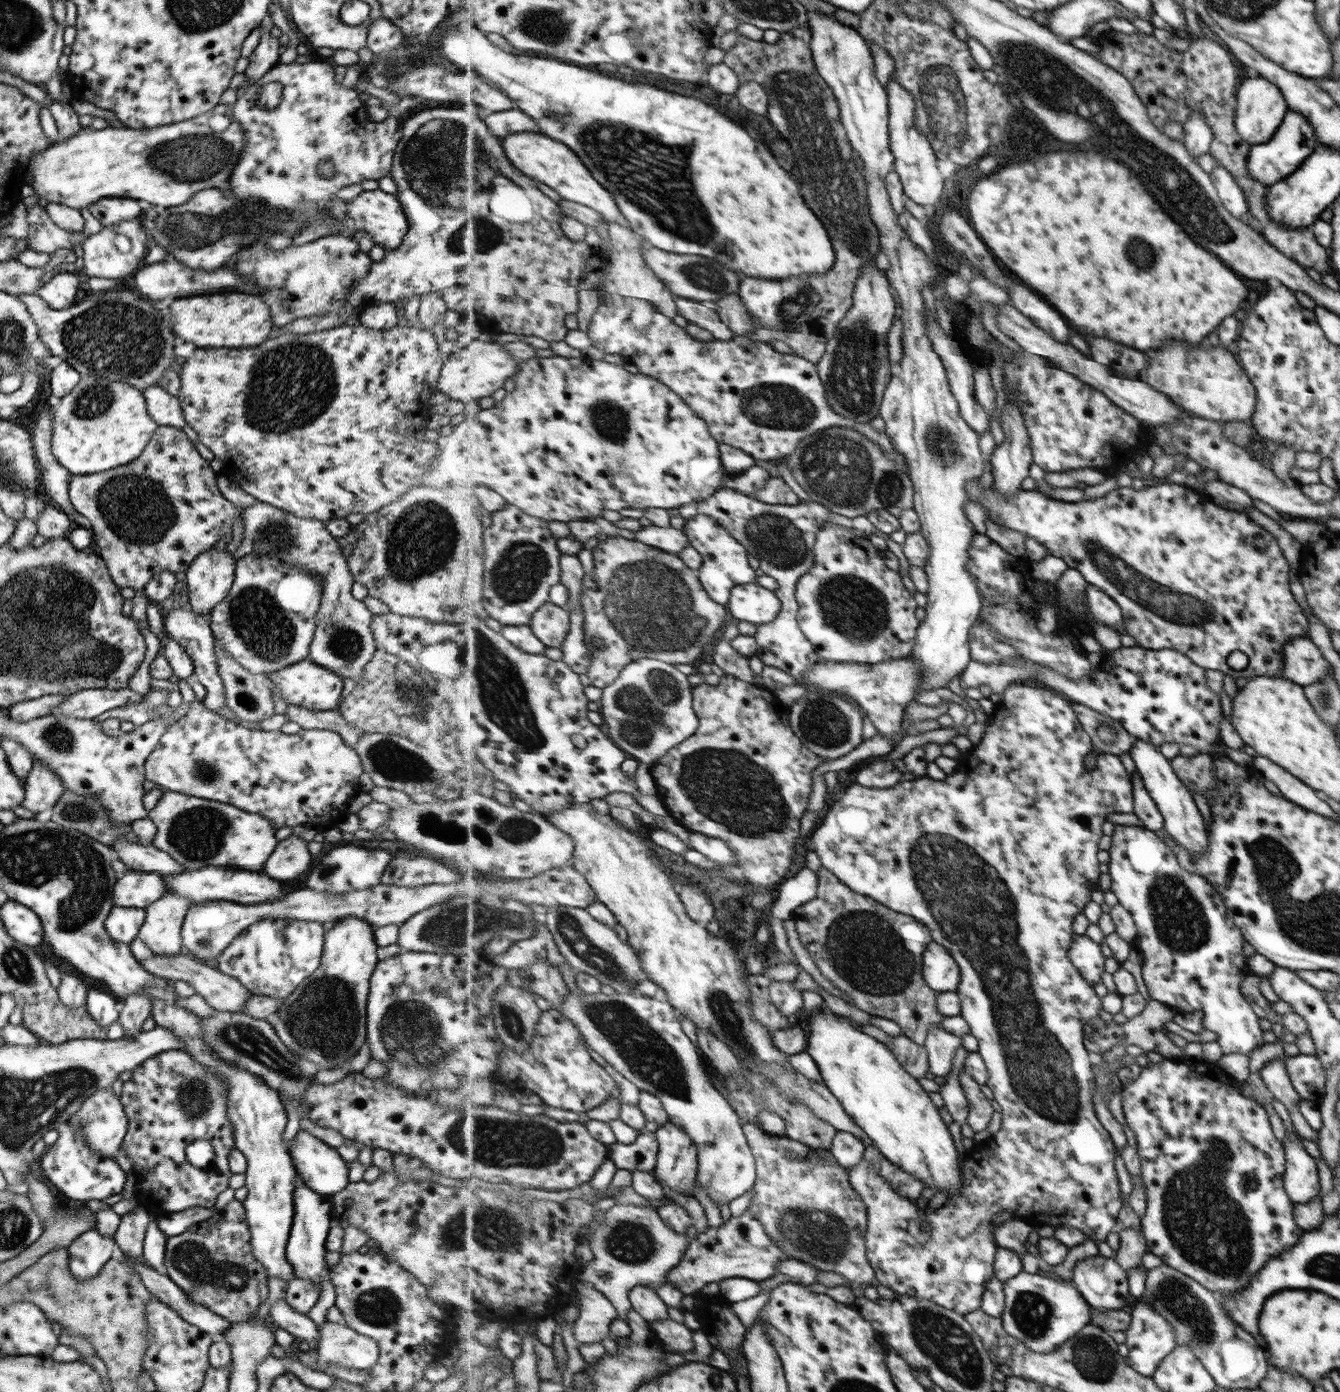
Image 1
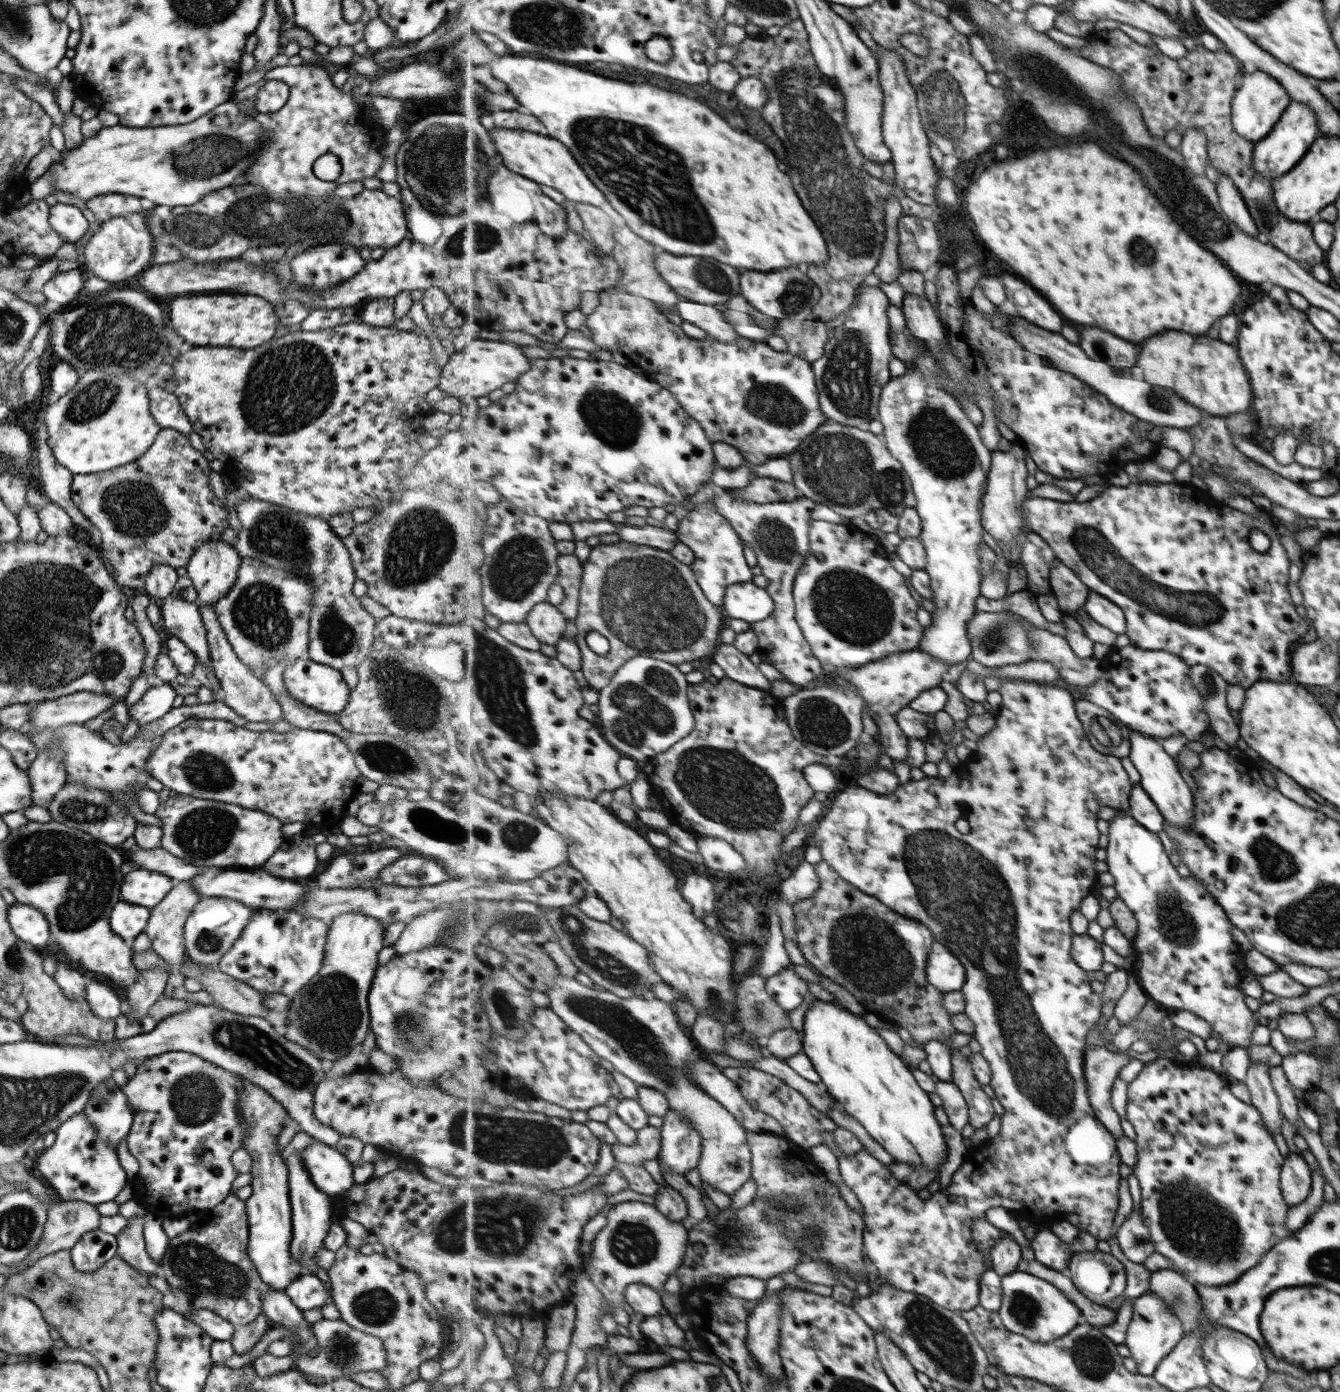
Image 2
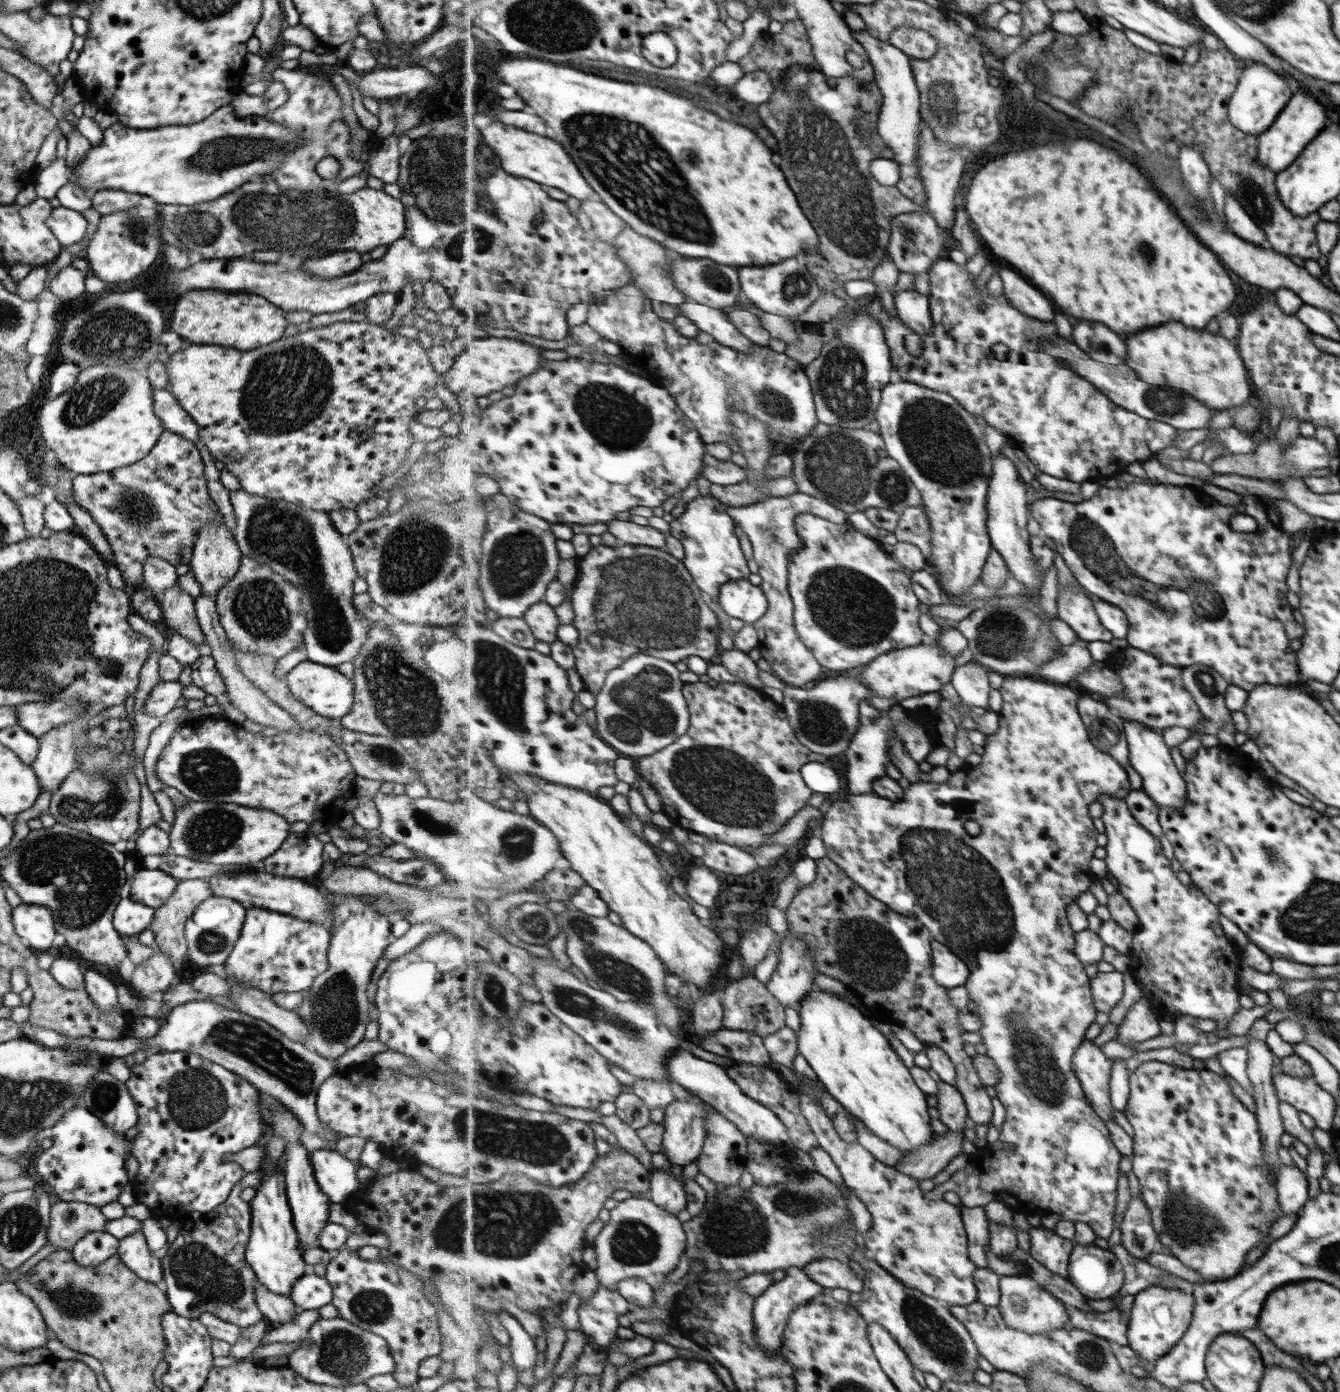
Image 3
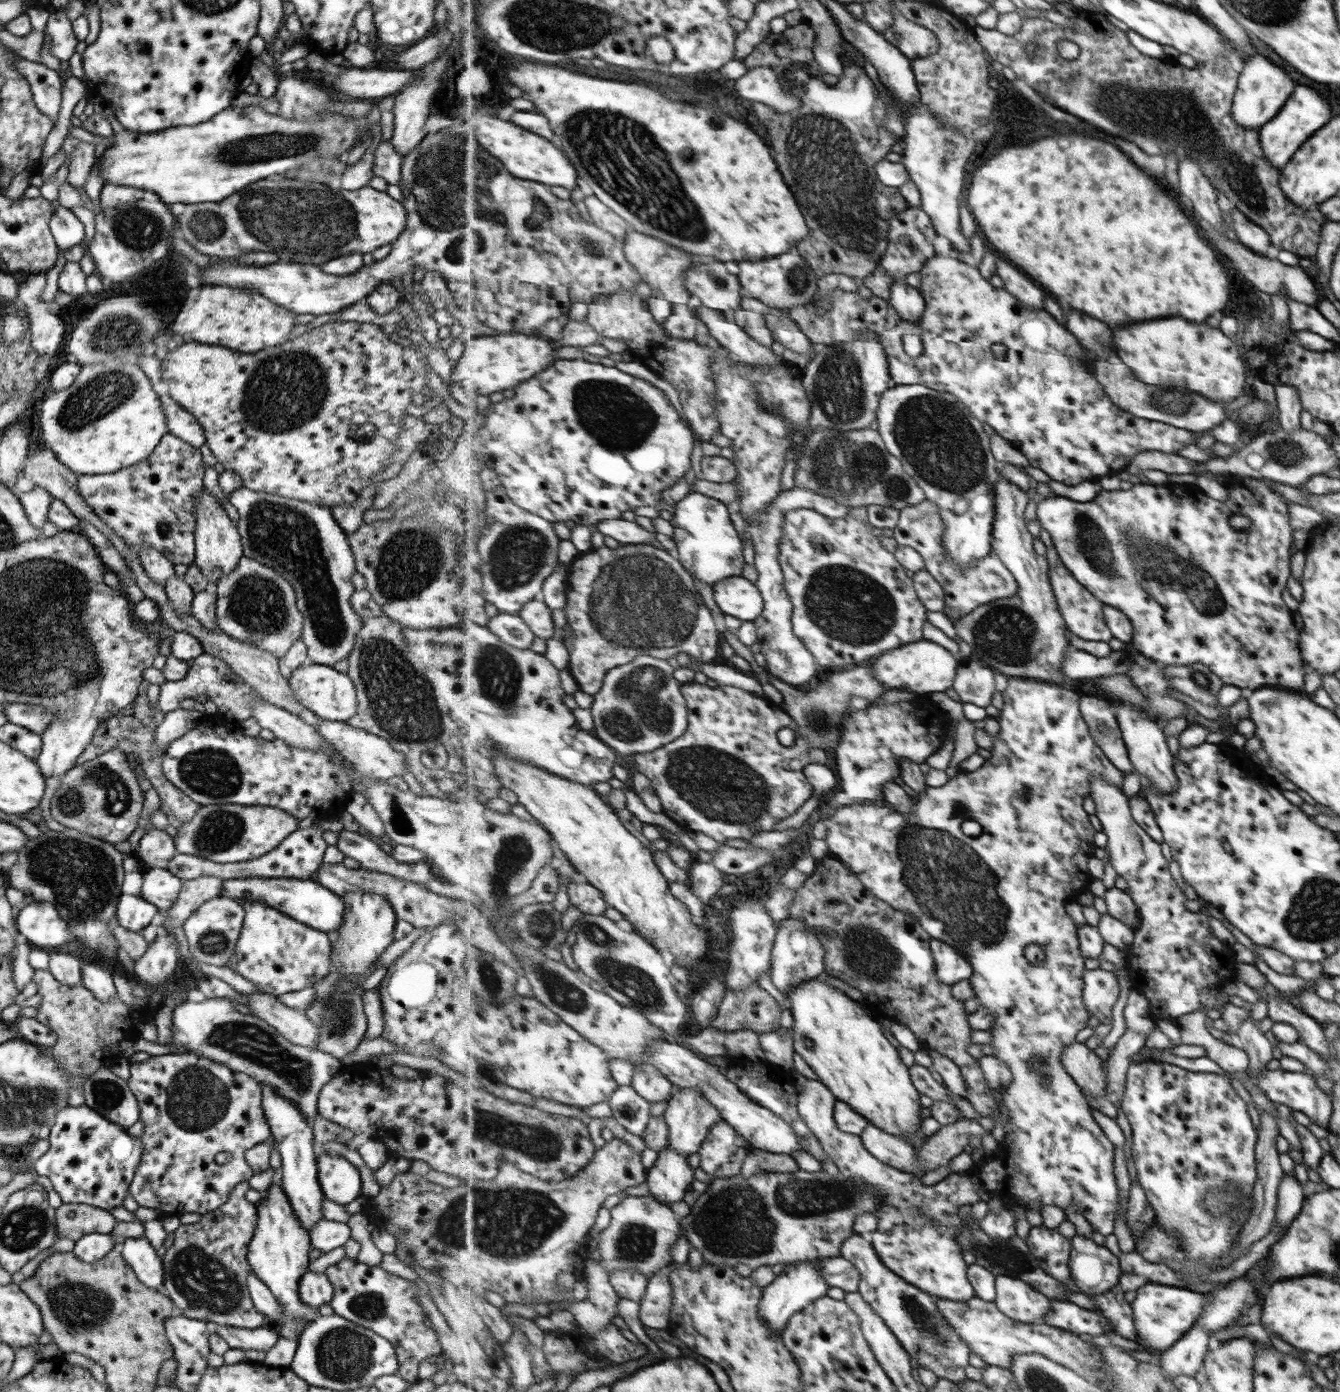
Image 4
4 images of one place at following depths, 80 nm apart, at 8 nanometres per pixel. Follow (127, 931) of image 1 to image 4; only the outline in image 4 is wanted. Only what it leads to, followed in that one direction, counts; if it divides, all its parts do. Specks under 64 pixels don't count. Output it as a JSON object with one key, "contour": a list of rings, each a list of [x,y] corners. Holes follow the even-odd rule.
{"contour":[[[121,894],[116,902],[114,916],[119,926],[131,932],[142,930],[157,919],[157,908],[137,895]]]}

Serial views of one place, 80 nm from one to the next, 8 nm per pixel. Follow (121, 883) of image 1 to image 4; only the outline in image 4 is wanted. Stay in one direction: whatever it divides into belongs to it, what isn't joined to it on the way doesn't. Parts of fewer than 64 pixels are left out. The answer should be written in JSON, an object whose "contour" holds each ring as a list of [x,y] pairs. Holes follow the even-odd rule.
{"contour":[[[142,868],[142,884],[138,896],[158,909],[169,908],[177,898],[183,880],[167,869]]]}

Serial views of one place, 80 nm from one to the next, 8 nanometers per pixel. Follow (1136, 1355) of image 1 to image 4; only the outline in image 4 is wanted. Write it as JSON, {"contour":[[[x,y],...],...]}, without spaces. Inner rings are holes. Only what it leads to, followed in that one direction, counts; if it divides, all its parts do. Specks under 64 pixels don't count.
{"contour":[[[1147,1283],[1136,1289],[1137,1296],[1132,1302],[1133,1317],[1135,1317],[1135,1329],[1137,1332],[1134,1342],[1141,1344],[1145,1350],[1164,1351],[1171,1346],[1191,1325],[1200,1317],[1201,1311],[1209,1304],[1209,1294],[1191,1292],[1187,1289],[1173,1286],[1163,1286],[1163,1284]]]}

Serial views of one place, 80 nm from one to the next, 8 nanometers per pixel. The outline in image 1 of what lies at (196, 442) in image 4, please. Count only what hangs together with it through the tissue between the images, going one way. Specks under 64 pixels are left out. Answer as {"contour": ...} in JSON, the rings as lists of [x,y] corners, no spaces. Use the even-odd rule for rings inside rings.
{"contour":[[[157,384],[142,389],[148,415],[159,426],[172,426],[181,429],[184,421],[178,398],[169,395]]]}

